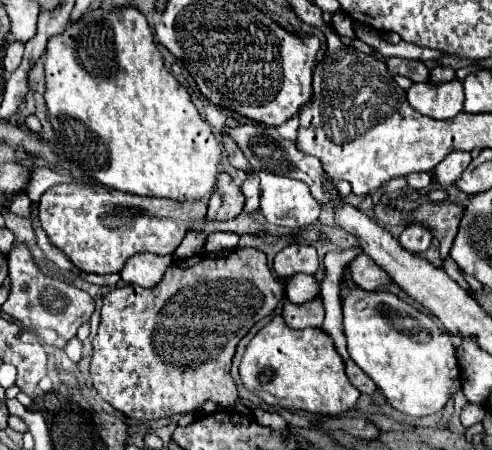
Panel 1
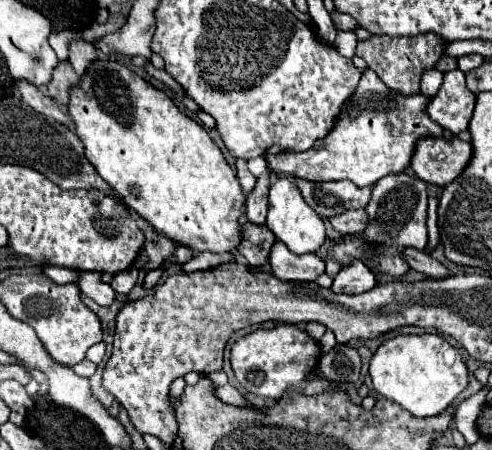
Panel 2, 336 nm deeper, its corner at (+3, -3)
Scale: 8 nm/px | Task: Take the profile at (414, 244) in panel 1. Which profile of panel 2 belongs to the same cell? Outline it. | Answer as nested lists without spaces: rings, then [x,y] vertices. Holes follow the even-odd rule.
[[[353,259],[351,265],[345,265],[333,279],[331,289],[335,293],[347,293],[347,295],[355,295],[355,293],[365,293],[369,289],[375,287],[375,271],[371,267],[367,267],[363,261]]]

